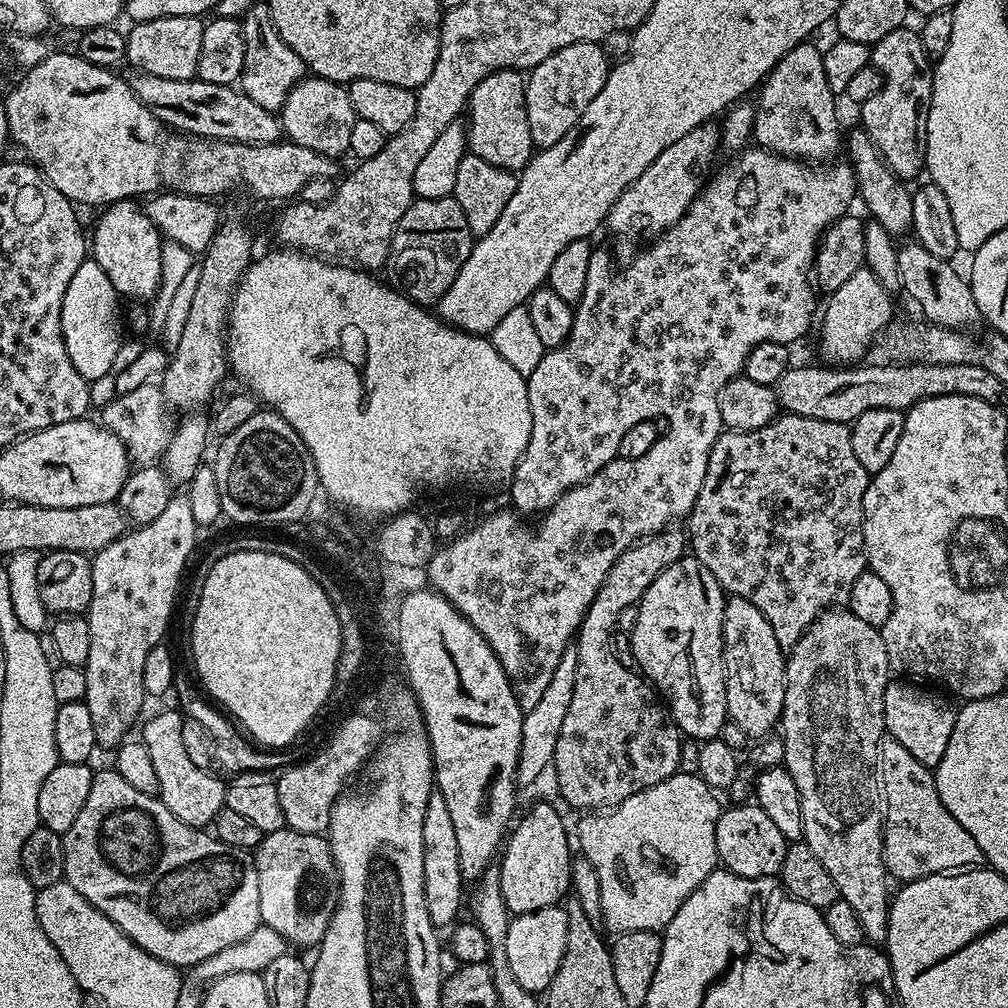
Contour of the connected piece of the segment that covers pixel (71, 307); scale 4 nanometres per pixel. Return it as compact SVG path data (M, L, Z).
M85 258L82 266L70 278L70 286L66 286L66 294L62 298L62 314L60 329L64 335L64 345L70 354L70 362L82 378L95 382L114 369L114 358L122 343L120 337L120 308L116 305L118 293L106 270L98 266L96 261Z

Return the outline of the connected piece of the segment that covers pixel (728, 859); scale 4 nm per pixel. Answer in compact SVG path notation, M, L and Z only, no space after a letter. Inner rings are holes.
M755 802L740 804L737 808L725 807L716 823L716 855L719 863L727 871L738 874L742 878L779 877L780 867L788 853L788 845L789 841L784 839L782 830L778 830L778 826L774 826L774 822L766 815L766 810L762 810Z

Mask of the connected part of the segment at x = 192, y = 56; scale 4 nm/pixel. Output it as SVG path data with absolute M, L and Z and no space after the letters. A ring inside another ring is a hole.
M171 16L170 18L154 18L153 20L146 20L143 22L136 22L131 25L132 29L127 29L126 39L128 42L128 50L126 53L127 63L132 63L137 68L143 69L145 72L154 74L158 78L174 78L175 80L190 80L197 75L196 67L198 66L198 60L202 54L202 34L204 33L205 21L198 16Z

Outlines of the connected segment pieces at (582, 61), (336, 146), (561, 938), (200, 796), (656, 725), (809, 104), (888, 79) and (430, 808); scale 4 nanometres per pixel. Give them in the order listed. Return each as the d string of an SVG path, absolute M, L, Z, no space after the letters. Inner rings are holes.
M587 40L574 42L546 58L537 68L527 73L526 118L530 122L530 138L537 149L554 146L586 114L586 106L594 102L598 90L606 82L610 60L604 57L599 43Z
M306 78L296 85L284 103L282 109L282 132L289 141L298 146L316 151L317 154L322 156L339 158L338 156L345 155L348 152L350 130L354 130L354 122L357 118L356 111L350 106L347 87L343 83L334 80Z
M560 906L543 908L537 912L513 915L508 921L506 934L506 961L514 972L518 986L533 994L544 994L558 973L566 947L567 914Z
M160 712L153 720L144 724L142 742L148 748L158 774L160 791L158 798L182 822L191 828L207 829L225 807L225 781L215 780L208 772L203 772L192 761L188 748L184 745L184 720L176 712Z
M665 530L656 533L655 536L649 536L633 544L631 548L627 548L618 558L618 562L610 568L610 574L606 574L606 578L602 582L602 586L598 590L598 594L594 598L594 602L590 602L590 606L584 615L584 621L580 623L580 631L576 633L575 650L576 650L576 677L574 678L574 692L571 695L570 706L566 710L565 718L562 719L561 732L558 734L557 748L554 750L551 767L557 770L557 789L558 796L565 800L572 808L581 808L584 814L592 814L597 810L611 810L617 808L622 802L626 802L626 798L630 798L630 794L638 794L642 790L646 790L650 786L658 786L658 782L662 782L666 778L676 775L680 764L680 740L682 741L682 733L676 726L675 720L672 719L667 707L662 703L661 697L658 695L655 687L649 684L647 679L639 671L622 666L618 660L618 654L615 652L613 637L618 632L616 623L620 620L620 615L629 608L635 609L639 605L641 598L646 594L646 590L650 590L650 582L654 582L654 578L658 578L658 574L662 574L662 570L670 567L675 560L681 559L686 552L686 536L683 531L672 532L676 530Z
M805 42L794 46L772 68L759 85L760 97L754 107L755 140L767 149L786 154L800 154L796 152L816 152L828 150L836 144L836 100L832 87L828 85L826 70L824 69L824 53L812 42Z
M915 27L895 28L871 49L870 64L884 75L884 85L860 108L862 131L897 178L912 182L925 171L926 118L932 105L932 70Z
M439 794L428 799L426 818L422 826L424 839L424 902L430 922L434 926L451 925L460 912L460 899L464 896L464 876L460 873L462 845L450 818L449 804ZM453 919L453 920L452 920ZM452 920L452 921L451 921Z

